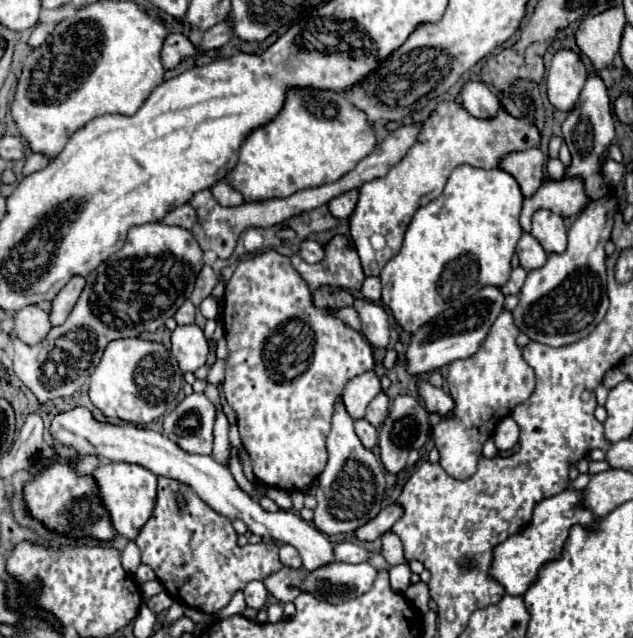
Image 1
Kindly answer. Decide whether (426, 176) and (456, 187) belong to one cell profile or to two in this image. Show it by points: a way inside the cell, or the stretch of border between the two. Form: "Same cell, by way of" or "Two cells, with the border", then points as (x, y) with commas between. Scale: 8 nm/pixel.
Two cells, with the border (400, 251), (406, 229), (416, 211), (442, 194), (452, 171), (458, 165), (470, 164), (472, 167), (487, 170), (500, 168)

